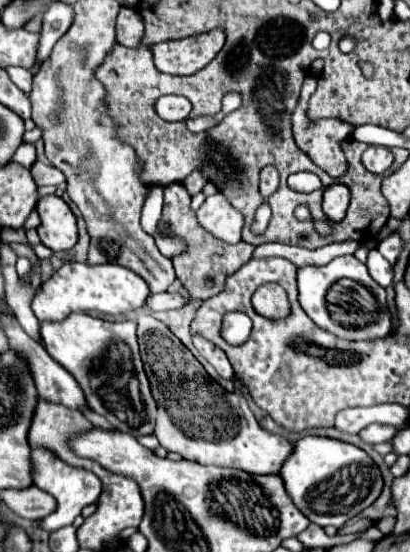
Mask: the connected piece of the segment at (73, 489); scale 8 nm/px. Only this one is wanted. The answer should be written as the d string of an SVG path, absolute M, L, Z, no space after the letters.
M32 450L32 480L34 480L34 486L48 492L52 498L56 498L56 504L58 504L56 510L52 514L48 514L48 518L40 520L40 528L48 530L48 532L70 526L74 522L74 518L82 512L82 508L88 504L94 504L102 492L102 484L96 474L64 464L50 450Z

